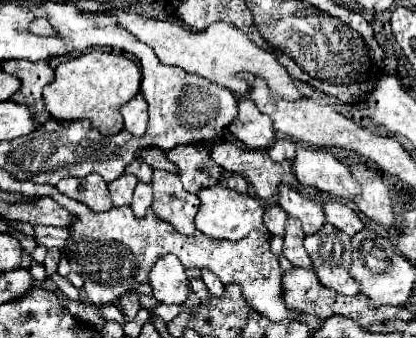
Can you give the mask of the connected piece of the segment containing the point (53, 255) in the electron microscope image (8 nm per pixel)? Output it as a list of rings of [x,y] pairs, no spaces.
[[[49,250],[49,252],[47,252],[45,262],[43,262],[43,266],[45,266],[45,270],[47,270],[47,276],[51,276],[51,274],[57,272],[59,258],[61,258],[61,252],[59,252],[59,250]]]

